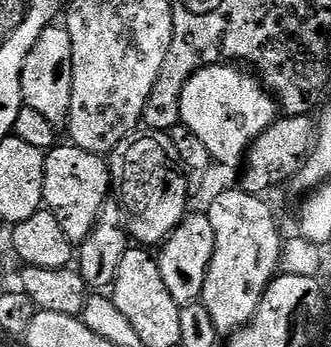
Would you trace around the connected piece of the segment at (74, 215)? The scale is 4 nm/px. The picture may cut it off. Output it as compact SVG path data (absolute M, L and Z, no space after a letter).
M62 142L46 152L46 165L44 166L44 194L43 205L52 214L56 214L56 222L60 222L68 242L80 246L92 234L96 222L100 218L100 210L112 196L112 181L110 179L110 165L103 157L92 154L88 150L75 148L73 143Z

